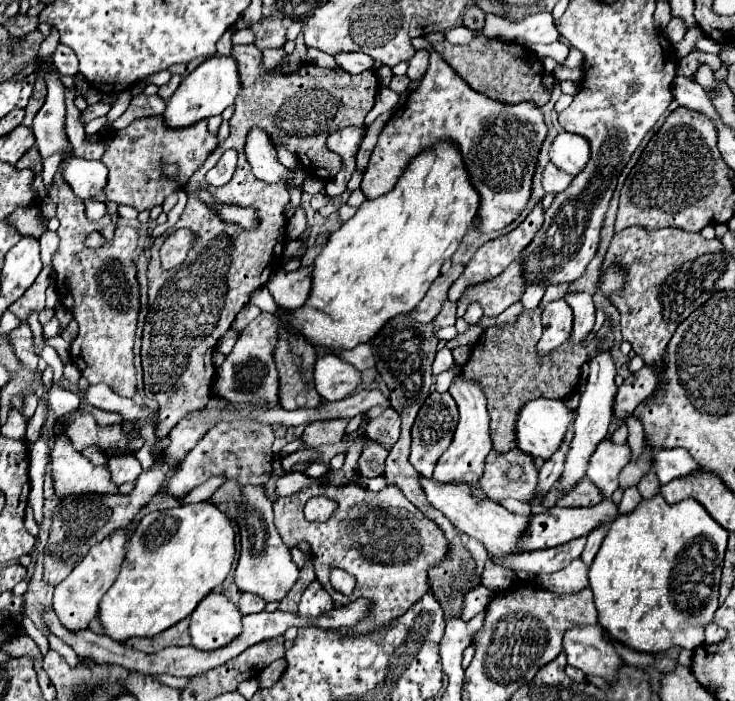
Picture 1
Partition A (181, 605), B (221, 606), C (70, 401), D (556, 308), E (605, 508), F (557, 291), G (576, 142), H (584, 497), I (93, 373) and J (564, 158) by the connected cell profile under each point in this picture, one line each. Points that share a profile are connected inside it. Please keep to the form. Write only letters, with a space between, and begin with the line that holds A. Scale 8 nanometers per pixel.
A
B
C
D
E
F
G J
H
I

